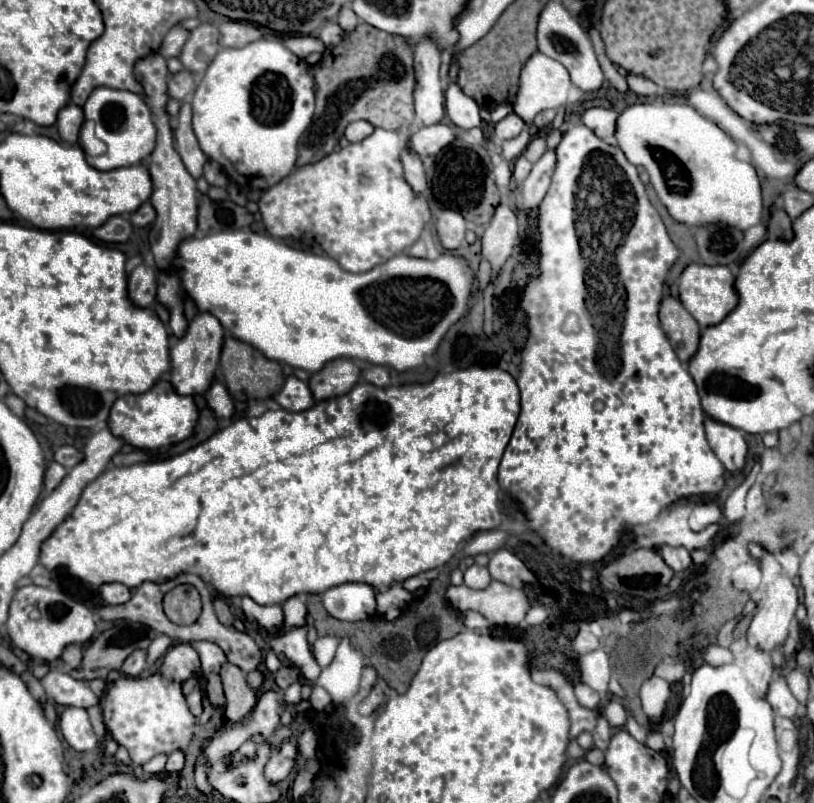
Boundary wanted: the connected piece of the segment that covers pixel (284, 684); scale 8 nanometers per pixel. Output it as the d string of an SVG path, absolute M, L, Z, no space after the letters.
M287 665L287 667L281 667L277 673L275 673L275 683L279 685L279 689L287 689L291 683L295 683L297 679L301 677L301 669L295 667L295 665Z

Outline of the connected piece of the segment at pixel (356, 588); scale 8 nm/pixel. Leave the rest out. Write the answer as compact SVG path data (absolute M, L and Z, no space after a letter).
M343 583L323 593L323 607L341 621L361 621L375 615L375 591L365 583Z

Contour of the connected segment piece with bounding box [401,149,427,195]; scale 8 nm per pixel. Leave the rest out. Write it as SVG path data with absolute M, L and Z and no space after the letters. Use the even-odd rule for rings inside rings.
M403 149L401 163L403 163L403 171L405 171L405 181L411 185L413 193L421 195L425 191L425 187L427 187L421 159L417 159L417 155L409 155L409 151Z

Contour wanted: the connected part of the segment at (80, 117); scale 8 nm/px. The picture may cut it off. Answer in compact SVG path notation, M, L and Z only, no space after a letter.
M67 103L59 115L57 115L57 129L59 129L59 135L65 143L77 143L79 141L79 129L85 121L85 115L83 115L83 107L75 105L75 103Z

